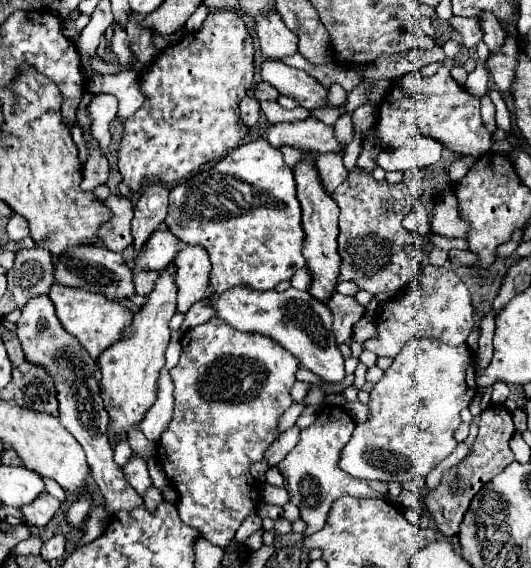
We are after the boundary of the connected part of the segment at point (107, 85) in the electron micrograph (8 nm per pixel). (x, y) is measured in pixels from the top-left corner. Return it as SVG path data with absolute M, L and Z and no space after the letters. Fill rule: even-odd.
M121 71L115 75L97 73L87 83L87 91L115 95L119 99L119 113L117 113L119 121L131 117L147 101L147 97L139 91L139 75L135 71Z

